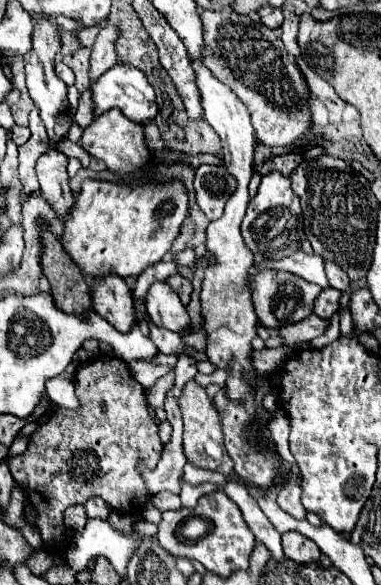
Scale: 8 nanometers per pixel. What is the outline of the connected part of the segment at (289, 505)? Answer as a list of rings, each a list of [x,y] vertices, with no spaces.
[[[293,465],[287,483],[283,485],[283,489],[281,489],[279,495],[277,495],[277,505],[279,505],[285,513],[289,513],[291,517],[295,517],[295,519],[305,519],[307,511],[303,509],[301,499],[299,499],[299,497],[301,497],[301,485],[299,485],[299,481],[301,481],[299,469],[297,469],[297,465]]]

